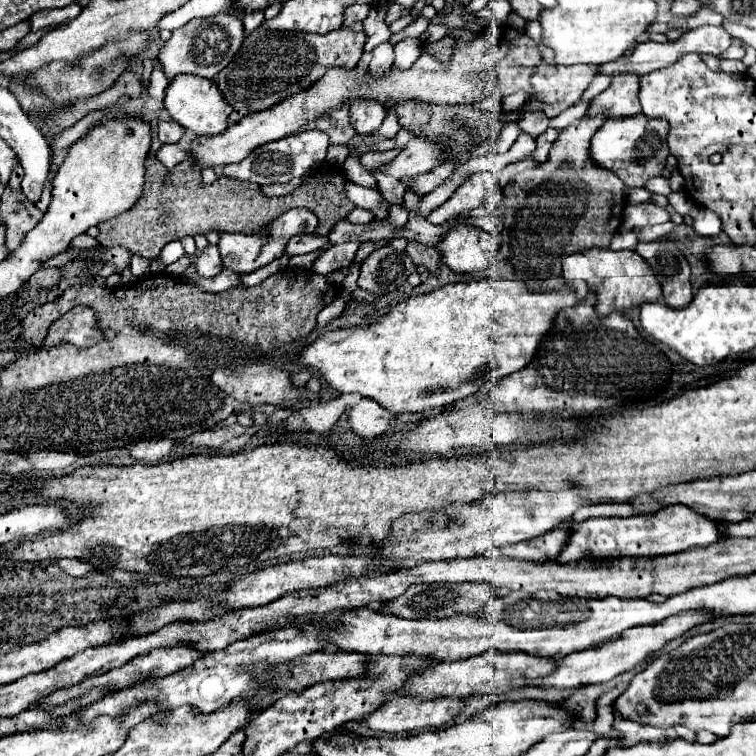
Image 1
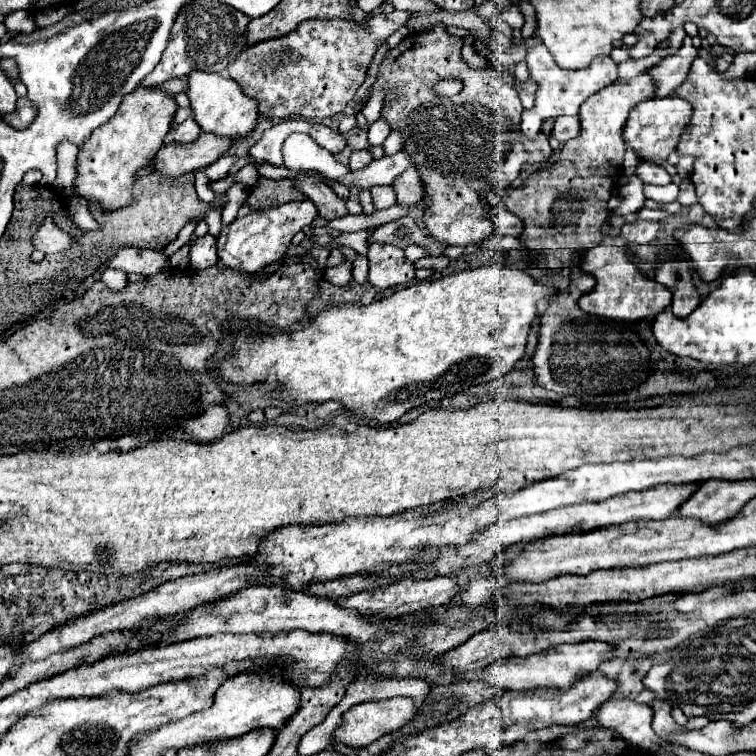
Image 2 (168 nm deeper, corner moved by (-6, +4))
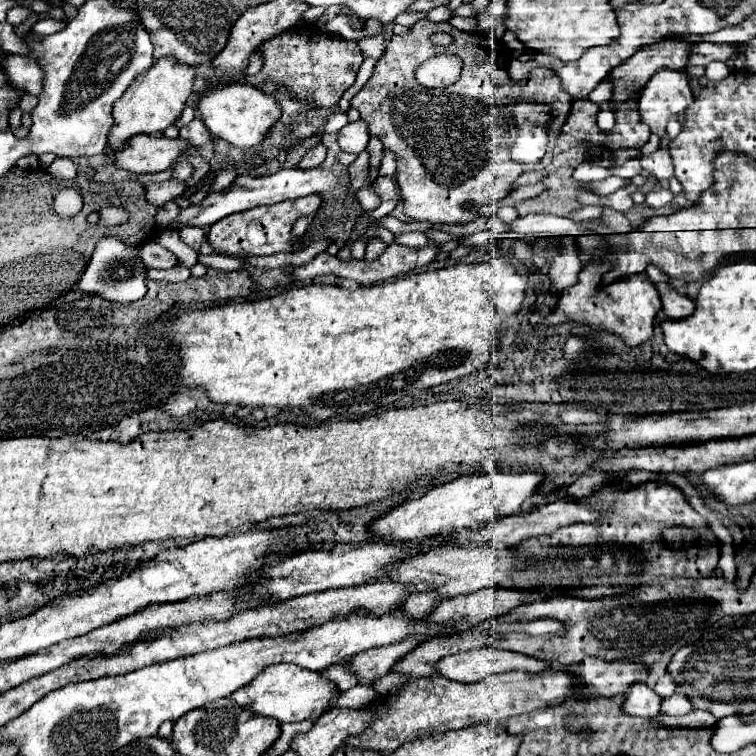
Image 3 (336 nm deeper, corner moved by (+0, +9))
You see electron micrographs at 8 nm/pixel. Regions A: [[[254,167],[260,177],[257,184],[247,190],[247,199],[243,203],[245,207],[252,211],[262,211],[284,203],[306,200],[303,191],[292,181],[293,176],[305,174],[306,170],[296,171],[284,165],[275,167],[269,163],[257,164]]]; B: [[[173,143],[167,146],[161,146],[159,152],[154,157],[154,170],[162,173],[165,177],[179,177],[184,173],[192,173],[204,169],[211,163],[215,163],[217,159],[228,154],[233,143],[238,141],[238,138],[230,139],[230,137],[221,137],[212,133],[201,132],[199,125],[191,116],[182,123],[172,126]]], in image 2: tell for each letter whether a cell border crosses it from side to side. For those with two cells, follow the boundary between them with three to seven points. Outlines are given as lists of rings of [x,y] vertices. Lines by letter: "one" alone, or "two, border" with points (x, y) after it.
A: two, border (260, 176), (266, 176), (275, 180), (278, 178), (291, 178)
B: two, border (201, 132), (190, 142), (174, 142)

